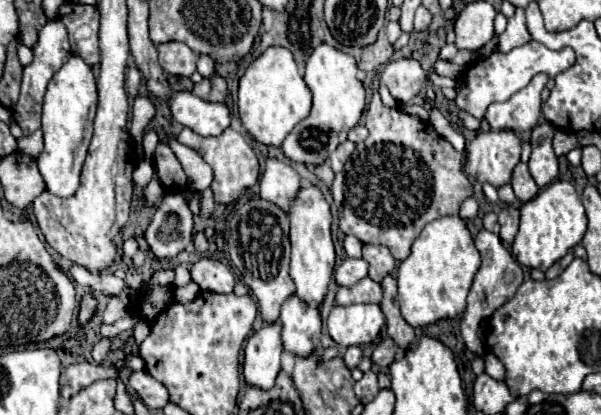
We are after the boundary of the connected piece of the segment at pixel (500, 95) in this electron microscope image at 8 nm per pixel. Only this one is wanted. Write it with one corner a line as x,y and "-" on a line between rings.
532,40
532,42
528,42
528,44
520,46
520,48
514,48
514,50
506,52
506,54
494,50
488,58
468,64
466,70
464,70
464,76
460,76
456,80
450,80
448,86
458,92
456,100
454,100
458,108
470,112
476,118
484,118
484,112
492,102
508,100
514,92
524,88
532,80
532,76
542,72
542,74
548,74
550,78
554,78
556,74
568,70
574,64
574,60
576,58
574,58
572,48
550,50
544,44

